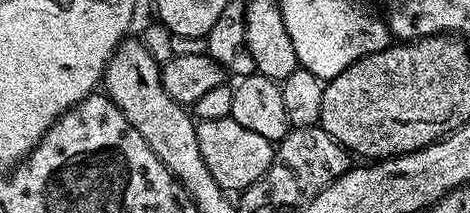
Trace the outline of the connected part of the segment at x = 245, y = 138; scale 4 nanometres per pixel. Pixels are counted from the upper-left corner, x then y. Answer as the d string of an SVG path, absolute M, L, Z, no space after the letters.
M232 118L219 119L218 121L199 120L196 124L198 133L198 149L202 153L202 161L210 169L214 181L218 181L225 193L242 193L250 185L254 185L270 169L274 154L273 140L253 133L238 125Z

